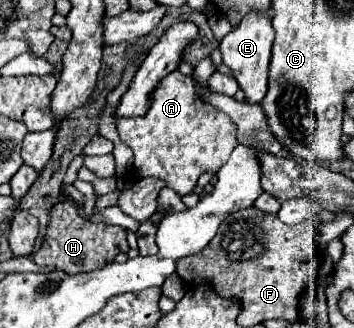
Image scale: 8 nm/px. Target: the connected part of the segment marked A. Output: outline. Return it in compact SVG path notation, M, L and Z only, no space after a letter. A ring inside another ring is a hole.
M171 72L159 82L159 90L151 94L151 110L143 118L119 118L117 134L135 154L131 176L135 180L155 176L179 196L193 194L199 176L217 172L237 146L235 126L227 114L207 110L197 96L193 78L181 72Z

